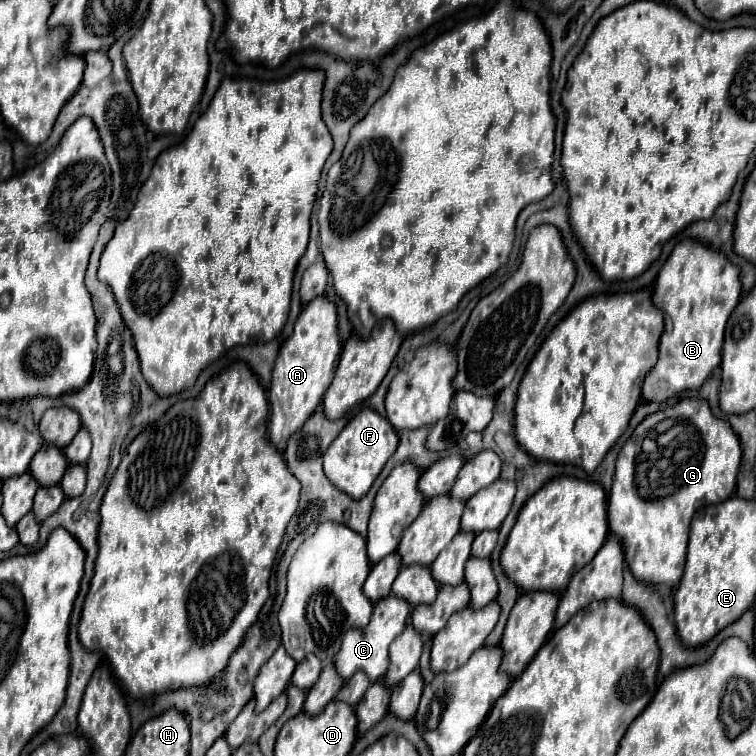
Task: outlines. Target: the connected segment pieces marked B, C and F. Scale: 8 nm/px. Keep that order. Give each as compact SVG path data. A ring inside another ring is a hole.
M697 239L675 245L655 281L653 303L665 313L665 331L659 343L659 359L643 383L645 401L667 401L681 391L695 391L721 363L723 331L741 297L741 269L721 251Z
M389 595L381 601L375 603L371 621L365 629L351 629L343 635L343 643L341 643L341 651L335 657L335 669L343 679L353 677L357 671L365 671L369 675L369 679L377 681L381 679L387 669L389 669L389 655L387 649L391 645L391 641L405 629L407 621L411 615L411 605L407 601L401 601L395 595Z
M363 409L333 439L331 447L323 457L323 471L339 491L347 493L351 499L361 499L369 491L377 475L381 473L387 459L395 453L397 443L399 443L399 435L391 427L391 423L385 417L381 417L377 411Z

